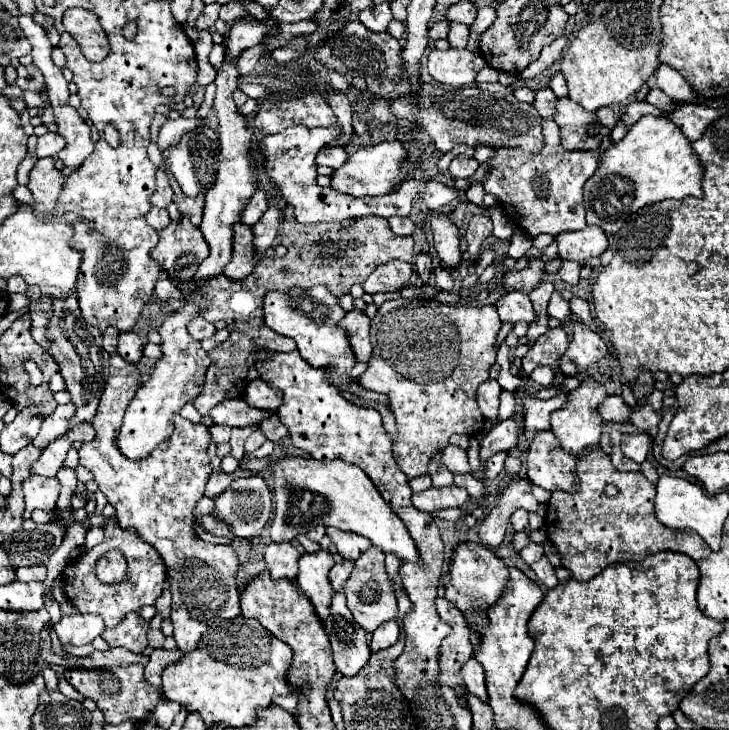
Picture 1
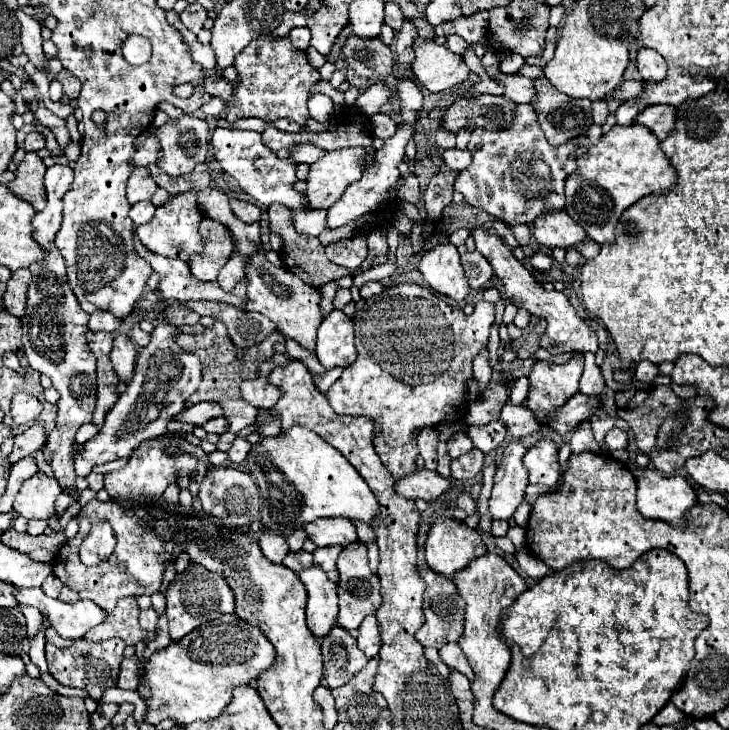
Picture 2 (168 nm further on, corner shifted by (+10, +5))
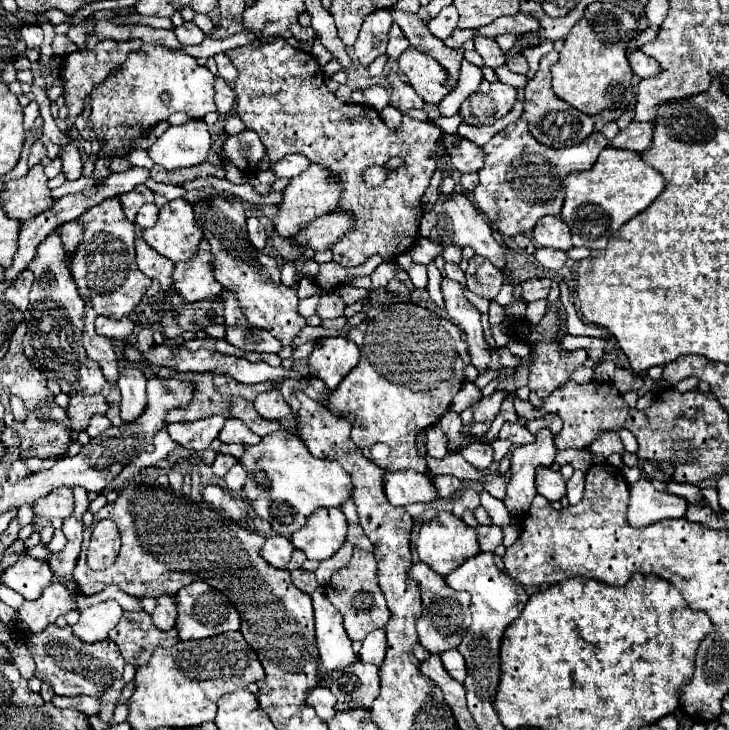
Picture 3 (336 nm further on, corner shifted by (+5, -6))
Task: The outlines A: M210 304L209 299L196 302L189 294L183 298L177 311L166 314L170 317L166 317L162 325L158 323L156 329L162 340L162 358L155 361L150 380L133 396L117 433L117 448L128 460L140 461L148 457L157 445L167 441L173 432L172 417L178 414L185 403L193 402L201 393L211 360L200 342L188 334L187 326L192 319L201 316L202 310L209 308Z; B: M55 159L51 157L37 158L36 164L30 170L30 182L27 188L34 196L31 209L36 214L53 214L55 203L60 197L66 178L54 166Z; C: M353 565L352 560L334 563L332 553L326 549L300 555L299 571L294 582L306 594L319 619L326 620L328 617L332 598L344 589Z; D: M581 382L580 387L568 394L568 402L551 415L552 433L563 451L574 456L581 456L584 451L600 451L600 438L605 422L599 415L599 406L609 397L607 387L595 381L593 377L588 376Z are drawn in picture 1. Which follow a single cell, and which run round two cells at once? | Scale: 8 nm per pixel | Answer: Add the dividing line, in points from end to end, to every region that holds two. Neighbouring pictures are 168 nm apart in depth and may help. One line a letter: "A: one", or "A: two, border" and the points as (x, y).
A: one
B: one
C: two, border (335, 563), (329, 569), (328, 574), (330, 586), (335, 592)
D: one

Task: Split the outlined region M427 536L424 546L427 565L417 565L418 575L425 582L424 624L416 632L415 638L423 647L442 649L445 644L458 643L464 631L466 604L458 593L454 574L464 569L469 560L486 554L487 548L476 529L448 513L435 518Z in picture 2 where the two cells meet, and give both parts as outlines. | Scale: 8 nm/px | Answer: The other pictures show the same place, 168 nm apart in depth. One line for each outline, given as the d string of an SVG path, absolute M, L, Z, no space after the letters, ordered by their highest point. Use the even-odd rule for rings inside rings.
M448 513L435 518L427 531L427 536L424 546L427 566L430 566L437 574L445 576L447 580L455 581L456 571L464 569L469 564L469 560L483 556L487 552L482 536L476 529L466 526L463 521Z
M417 565L418 575L425 582L423 595L424 624L416 632L415 638L423 647L442 649L445 644L458 643L464 631L466 604L460 597L455 581L447 580L434 572L430 566Z

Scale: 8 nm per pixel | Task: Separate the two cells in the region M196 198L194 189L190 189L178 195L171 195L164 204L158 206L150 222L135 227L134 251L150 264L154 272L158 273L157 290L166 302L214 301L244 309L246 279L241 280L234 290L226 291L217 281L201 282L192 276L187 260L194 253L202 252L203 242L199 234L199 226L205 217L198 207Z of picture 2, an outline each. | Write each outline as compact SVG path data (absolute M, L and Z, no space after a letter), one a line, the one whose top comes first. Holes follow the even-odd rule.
M194 189L171 195L164 204L156 208L150 222L135 227L135 237L138 237L148 250L165 258L187 261L194 253L202 252L203 242L199 234L199 226L205 215L198 207L196 198Z
M134 237L134 251L140 258L144 258L144 260L150 264L154 272L158 273L159 285L157 290L159 290L166 302L180 301L187 303L188 301L214 301L244 309L244 305L246 304L246 279L241 280L239 284L235 286L234 290L226 291L220 287L217 281L201 282L194 278L187 261L178 258L165 258L165 256L151 252L142 244L138 237Z

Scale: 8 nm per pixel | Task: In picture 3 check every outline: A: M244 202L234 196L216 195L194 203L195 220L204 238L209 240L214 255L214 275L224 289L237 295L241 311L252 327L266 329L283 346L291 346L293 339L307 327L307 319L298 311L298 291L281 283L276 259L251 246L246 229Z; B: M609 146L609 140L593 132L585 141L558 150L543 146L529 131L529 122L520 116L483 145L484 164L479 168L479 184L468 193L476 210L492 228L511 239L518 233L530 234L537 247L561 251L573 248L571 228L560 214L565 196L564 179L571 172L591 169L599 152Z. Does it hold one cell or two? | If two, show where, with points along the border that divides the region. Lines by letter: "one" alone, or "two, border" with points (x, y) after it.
A: one
B: two, border (559, 216), (551, 214), (543, 216), (534, 225), (531, 234)

